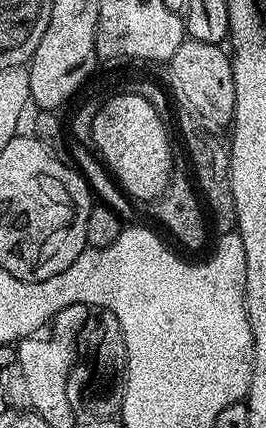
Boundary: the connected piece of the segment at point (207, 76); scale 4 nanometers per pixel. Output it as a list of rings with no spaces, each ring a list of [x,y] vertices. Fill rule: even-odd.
[[[185,38],[184,43],[174,49],[174,57],[167,60],[166,68],[166,83],[172,86],[185,112],[216,133],[222,132],[223,127],[224,130],[231,128],[236,118],[234,73],[229,52],[221,44]]]

